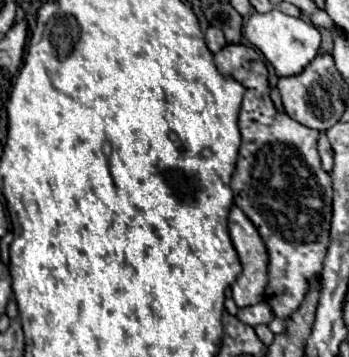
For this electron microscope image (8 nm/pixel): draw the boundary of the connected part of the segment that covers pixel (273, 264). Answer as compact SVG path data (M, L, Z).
M226 45L214 55L214 61L220 73L232 75L246 89L238 121L242 145L230 187L236 207L254 223L268 247L270 285L264 299L276 317L288 319L302 305L310 285L322 273L330 243L332 181L320 167L316 151L320 133L274 109L270 101L268 69L254 47Z

